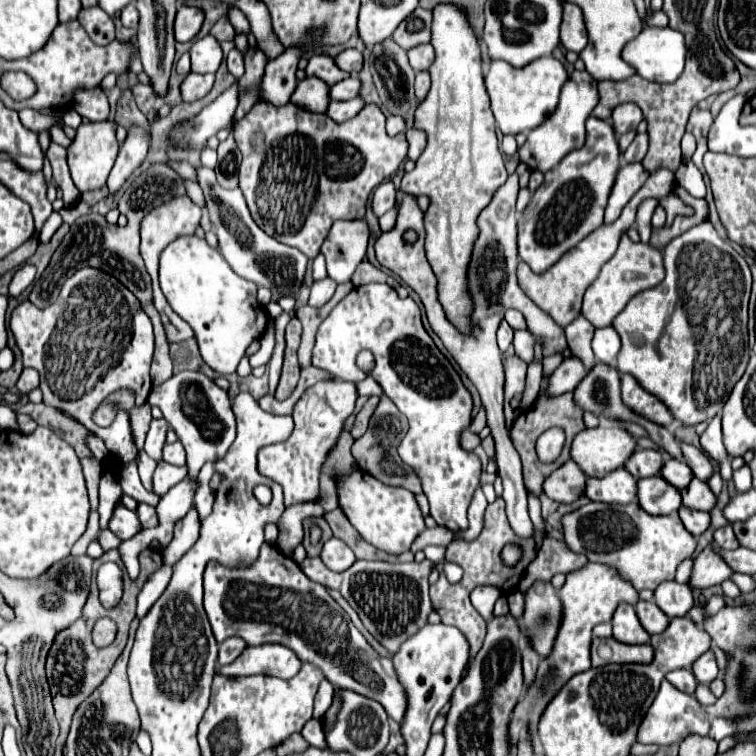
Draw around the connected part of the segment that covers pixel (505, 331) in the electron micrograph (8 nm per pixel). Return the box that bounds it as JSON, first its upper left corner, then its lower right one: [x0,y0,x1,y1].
[497,321,513,353]

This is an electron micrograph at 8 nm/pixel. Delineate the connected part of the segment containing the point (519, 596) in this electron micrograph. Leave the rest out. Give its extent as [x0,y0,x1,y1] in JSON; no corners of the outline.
[507,591,525,619]

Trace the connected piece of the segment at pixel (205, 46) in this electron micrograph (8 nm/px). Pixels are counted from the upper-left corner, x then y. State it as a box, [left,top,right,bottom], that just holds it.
[189,35,223,73]

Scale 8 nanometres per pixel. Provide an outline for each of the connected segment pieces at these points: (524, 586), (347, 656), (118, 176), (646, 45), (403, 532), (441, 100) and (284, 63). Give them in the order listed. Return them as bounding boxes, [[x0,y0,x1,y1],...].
[[519,537,587,593],[203,543,407,725],[107,127,149,193],[623,27,687,83],[337,469,425,555],[401,5,507,331],[261,47,305,105]]

